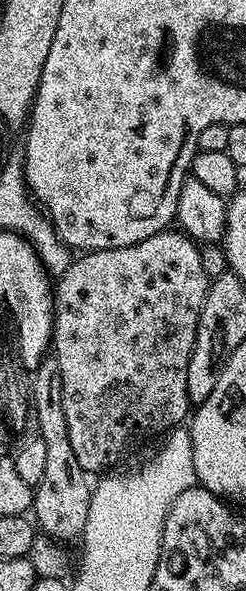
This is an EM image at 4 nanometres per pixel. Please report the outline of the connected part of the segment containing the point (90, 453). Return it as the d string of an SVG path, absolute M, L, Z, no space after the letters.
M166 229L139 241L135 245L86 251L78 254L70 262L67 273L59 276L55 283L55 318L53 320L52 350L59 361L59 373L63 377L63 413L67 417L67 433L71 436L71 449L75 449L75 461L86 473L105 471L112 463L121 459L121 454L136 441L140 435L157 435L168 433L190 414L191 404L187 397L187 365L195 345L195 333L199 325L199 313L203 301L209 292L211 277L205 272L201 260L203 251L193 239L181 229Z

